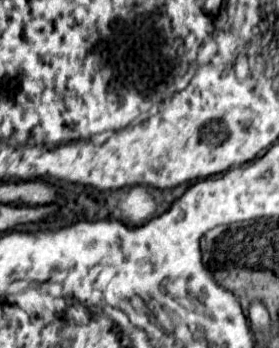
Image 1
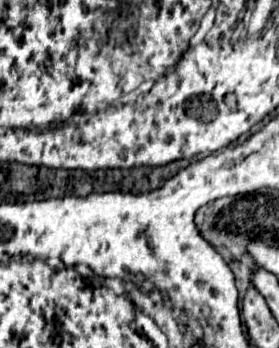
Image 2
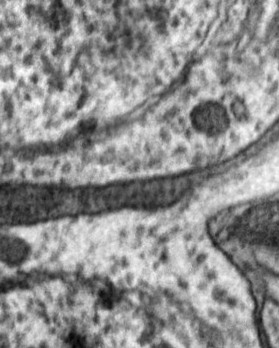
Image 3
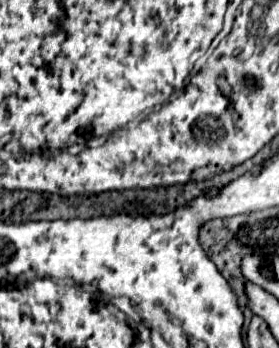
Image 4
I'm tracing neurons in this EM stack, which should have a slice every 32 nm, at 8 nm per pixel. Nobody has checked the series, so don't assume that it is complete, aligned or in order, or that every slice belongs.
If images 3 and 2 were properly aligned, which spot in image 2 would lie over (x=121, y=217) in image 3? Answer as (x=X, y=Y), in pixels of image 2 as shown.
(x=107, y=202)

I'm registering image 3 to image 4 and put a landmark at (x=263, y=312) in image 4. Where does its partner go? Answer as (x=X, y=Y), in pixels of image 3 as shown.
(x=275, y=297)

